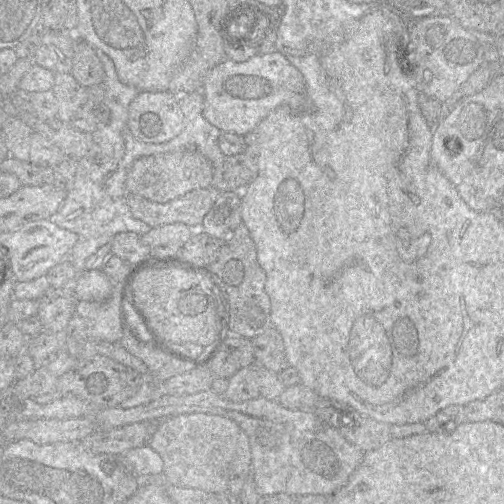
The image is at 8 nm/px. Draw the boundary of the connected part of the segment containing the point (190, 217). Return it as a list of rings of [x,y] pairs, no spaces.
[[[207,187],[192,190],[167,203],[157,203],[127,193],[127,204],[133,217],[151,228],[183,223],[192,229],[201,229],[205,215],[219,194],[219,189]]]

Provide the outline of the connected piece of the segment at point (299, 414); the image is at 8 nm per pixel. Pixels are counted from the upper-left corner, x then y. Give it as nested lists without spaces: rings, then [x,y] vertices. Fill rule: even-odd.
[[[211,389],[187,395],[163,394],[145,404],[132,407],[104,408],[95,412],[96,430],[111,430],[127,424],[190,413],[221,415],[234,420],[248,435],[251,469],[260,496],[285,493],[291,496],[332,496],[347,484],[361,464],[364,452],[347,441],[340,432],[321,421],[314,412],[291,410],[277,400],[263,396],[233,402]]]

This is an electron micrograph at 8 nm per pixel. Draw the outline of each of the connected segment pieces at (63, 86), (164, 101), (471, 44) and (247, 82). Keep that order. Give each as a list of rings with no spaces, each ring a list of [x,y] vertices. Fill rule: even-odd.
[[[55,73],[52,90],[58,100],[57,118],[70,123],[76,112],[88,102],[87,88],[80,85],[71,73]]]
[[[169,91],[139,92],[129,105],[128,128],[145,143],[160,144],[174,139],[184,128],[177,97]]]
[[[451,16],[425,17],[410,21],[408,44],[399,54],[402,72],[419,92],[440,102],[448,100],[484,62],[484,51],[470,30],[462,27]],[[404,52],[407,60],[403,62]]]
[[[277,51],[256,55],[245,62],[225,60],[205,76],[202,95],[205,119],[221,132],[232,132],[240,136],[254,131],[279,106],[288,106],[295,112],[303,112],[308,108],[303,75]]]

